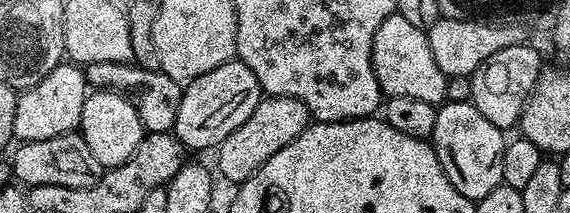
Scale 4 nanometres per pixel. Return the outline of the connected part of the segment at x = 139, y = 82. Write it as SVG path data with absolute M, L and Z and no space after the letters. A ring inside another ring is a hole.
M95 62L84 65L83 71L85 83L90 89L117 92L127 98L127 102L135 106L146 132L172 133L183 91L183 85L175 82L175 78L167 78L167 74L160 70L140 68L132 62Z

